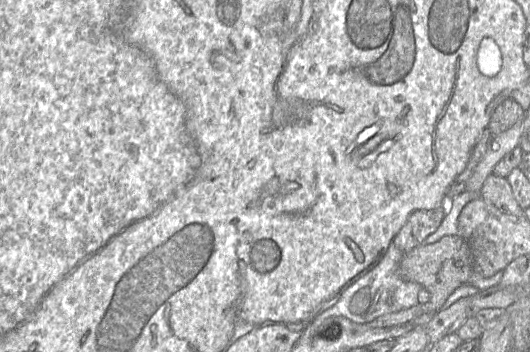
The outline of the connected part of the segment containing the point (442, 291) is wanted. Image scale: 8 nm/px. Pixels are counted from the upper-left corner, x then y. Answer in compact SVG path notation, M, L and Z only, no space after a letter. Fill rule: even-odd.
M446 235L432 244L421 244L404 254L398 268L407 281L419 283L430 293L430 301L423 304L423 313L437 313L447 298L459 287L467 284L473 274L473 258L468 243L459 235Z

